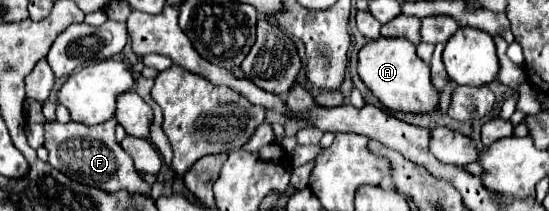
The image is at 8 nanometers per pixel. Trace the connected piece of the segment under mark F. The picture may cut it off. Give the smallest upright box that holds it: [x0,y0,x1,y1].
[44,120,150,194]

